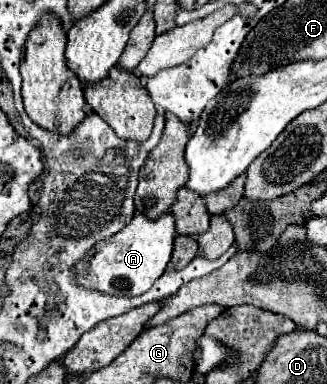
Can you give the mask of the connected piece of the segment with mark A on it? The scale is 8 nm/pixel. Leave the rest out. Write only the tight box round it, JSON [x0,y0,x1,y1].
[75,214,175,296]

